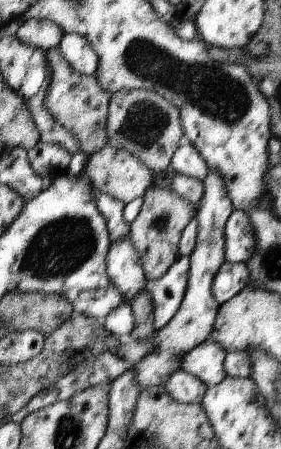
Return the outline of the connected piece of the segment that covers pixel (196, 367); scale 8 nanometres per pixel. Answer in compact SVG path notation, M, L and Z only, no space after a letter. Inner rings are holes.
M204 340L183 358L181 370L200 378L208 387L218 385L227 375L223 366L226 354L219 343Z

